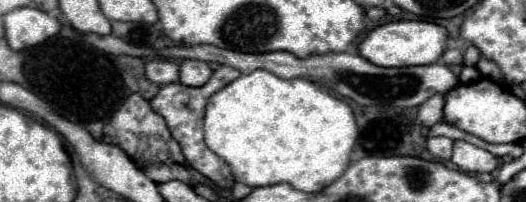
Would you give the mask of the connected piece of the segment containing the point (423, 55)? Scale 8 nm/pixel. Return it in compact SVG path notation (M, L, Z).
M399 20L371 30L363 38L359 46L359 54L365 56L369 62L385 68L423 66L423 64L437 62L445 52L445 44L447 44L447 30L443 26L425 20Z

